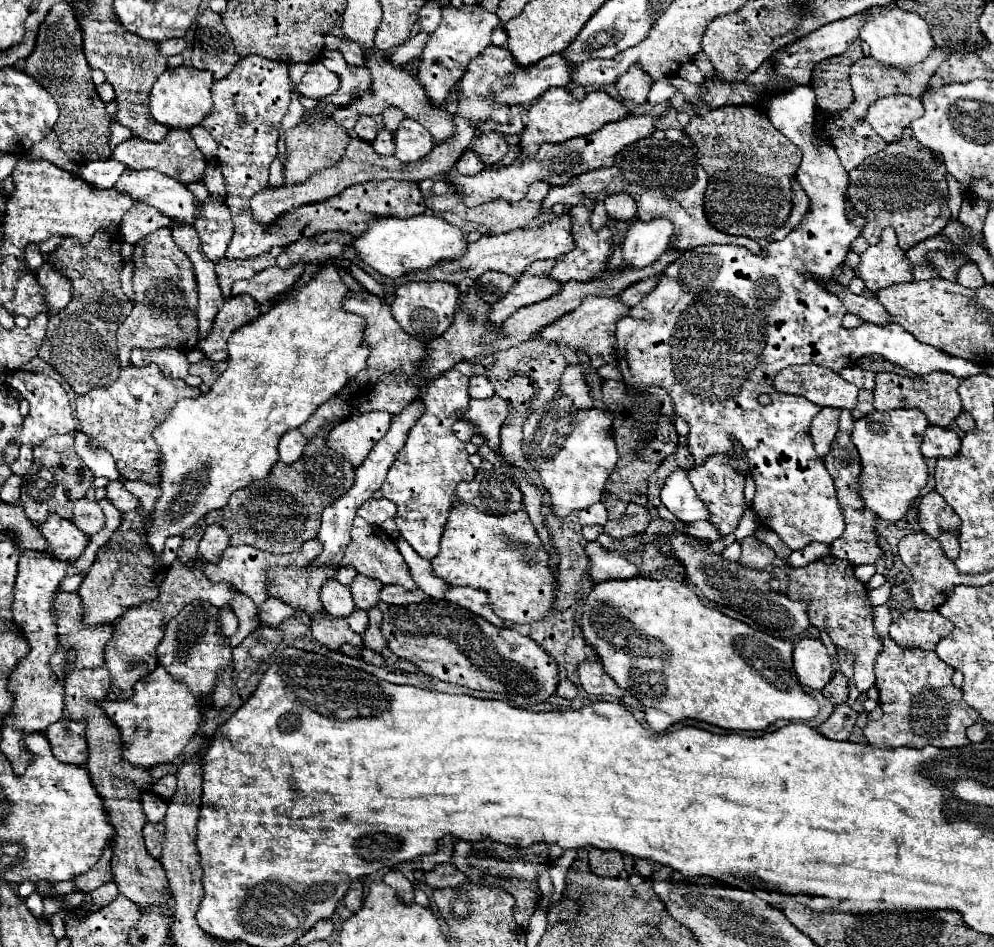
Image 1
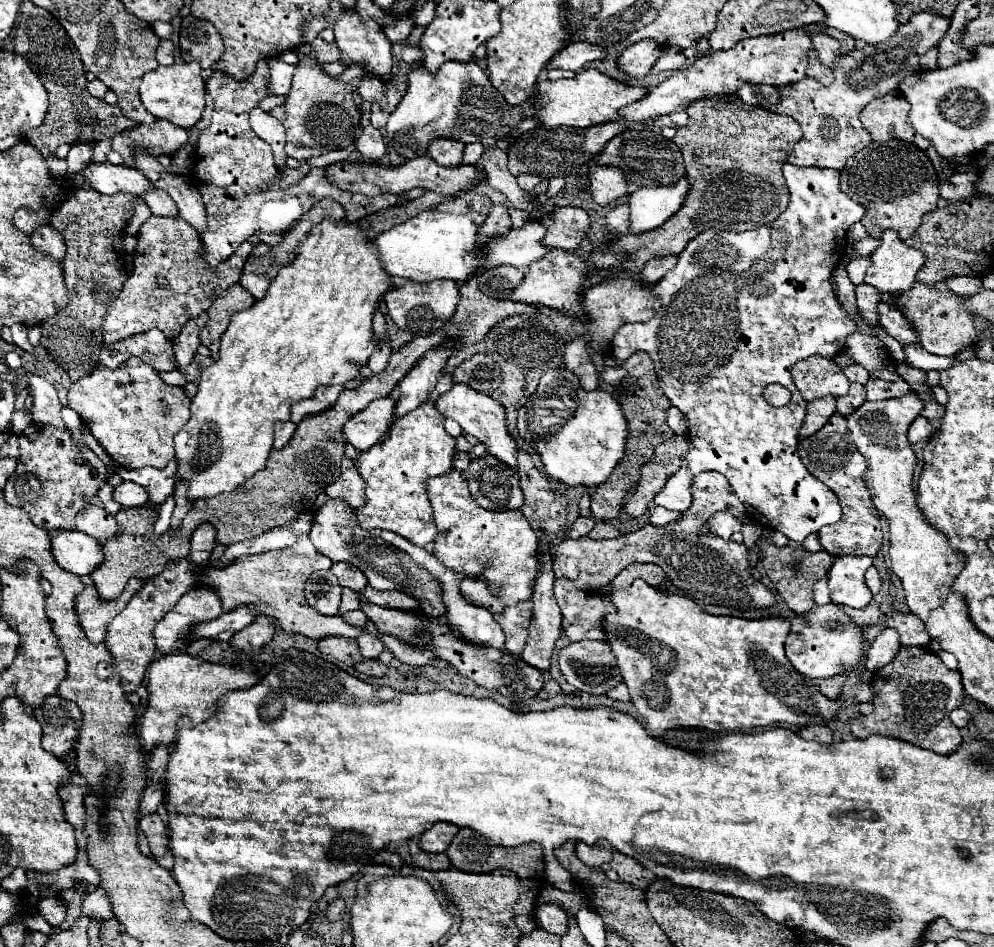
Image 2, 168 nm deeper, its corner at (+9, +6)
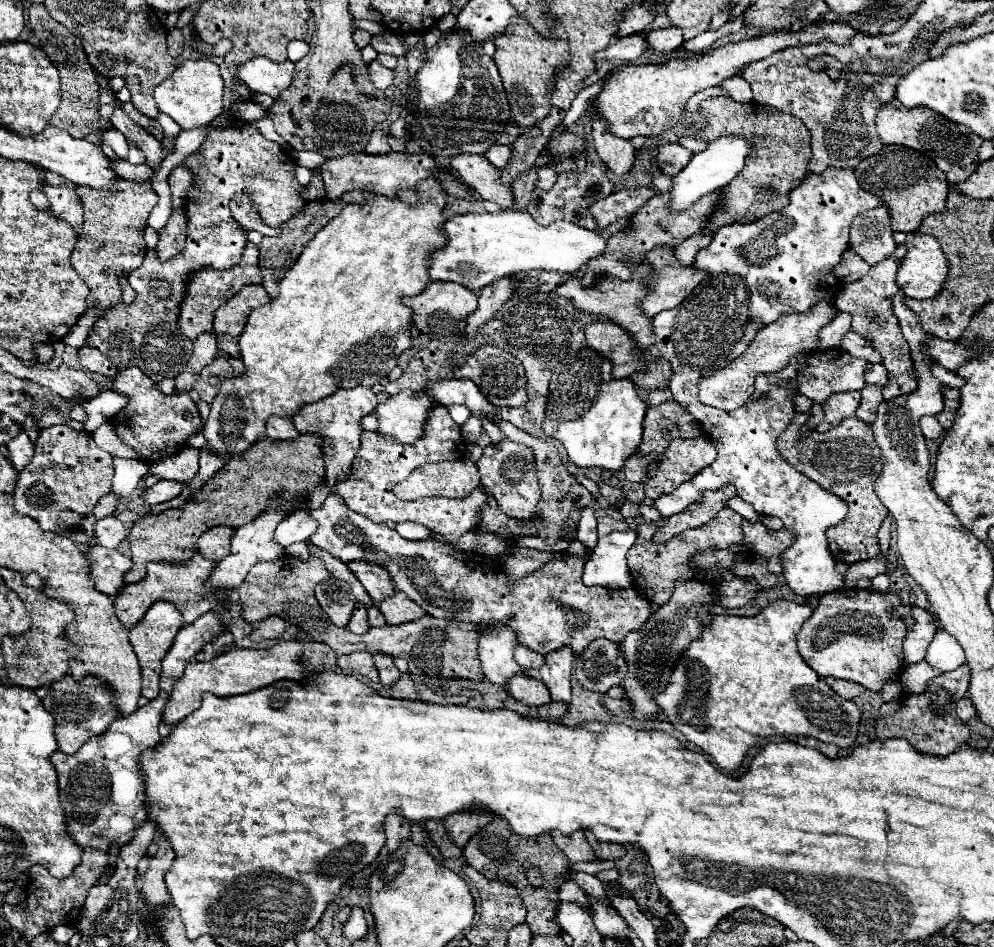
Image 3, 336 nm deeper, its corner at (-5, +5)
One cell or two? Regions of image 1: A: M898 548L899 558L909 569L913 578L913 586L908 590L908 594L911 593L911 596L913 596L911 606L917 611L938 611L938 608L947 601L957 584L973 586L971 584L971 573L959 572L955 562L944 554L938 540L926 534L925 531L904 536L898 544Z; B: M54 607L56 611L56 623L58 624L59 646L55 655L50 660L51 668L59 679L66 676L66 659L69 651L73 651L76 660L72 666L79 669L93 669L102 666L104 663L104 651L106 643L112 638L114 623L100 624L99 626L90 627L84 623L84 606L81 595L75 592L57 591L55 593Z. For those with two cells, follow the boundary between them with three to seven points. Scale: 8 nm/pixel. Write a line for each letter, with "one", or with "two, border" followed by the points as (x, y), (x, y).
A: one
B: one

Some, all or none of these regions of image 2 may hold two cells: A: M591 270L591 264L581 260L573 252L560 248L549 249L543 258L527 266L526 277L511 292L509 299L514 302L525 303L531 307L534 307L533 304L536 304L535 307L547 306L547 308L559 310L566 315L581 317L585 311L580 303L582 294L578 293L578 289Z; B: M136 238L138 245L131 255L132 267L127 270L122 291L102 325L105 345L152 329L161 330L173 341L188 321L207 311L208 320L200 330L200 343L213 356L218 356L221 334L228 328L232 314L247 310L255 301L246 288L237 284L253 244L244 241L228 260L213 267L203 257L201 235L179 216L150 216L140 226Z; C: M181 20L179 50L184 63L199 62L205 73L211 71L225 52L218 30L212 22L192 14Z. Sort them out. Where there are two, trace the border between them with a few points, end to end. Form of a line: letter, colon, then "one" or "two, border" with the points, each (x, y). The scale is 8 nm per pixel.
A: one
B: two, border (236, 283), (223, 291), (209, 305), (207, 311)
C: one

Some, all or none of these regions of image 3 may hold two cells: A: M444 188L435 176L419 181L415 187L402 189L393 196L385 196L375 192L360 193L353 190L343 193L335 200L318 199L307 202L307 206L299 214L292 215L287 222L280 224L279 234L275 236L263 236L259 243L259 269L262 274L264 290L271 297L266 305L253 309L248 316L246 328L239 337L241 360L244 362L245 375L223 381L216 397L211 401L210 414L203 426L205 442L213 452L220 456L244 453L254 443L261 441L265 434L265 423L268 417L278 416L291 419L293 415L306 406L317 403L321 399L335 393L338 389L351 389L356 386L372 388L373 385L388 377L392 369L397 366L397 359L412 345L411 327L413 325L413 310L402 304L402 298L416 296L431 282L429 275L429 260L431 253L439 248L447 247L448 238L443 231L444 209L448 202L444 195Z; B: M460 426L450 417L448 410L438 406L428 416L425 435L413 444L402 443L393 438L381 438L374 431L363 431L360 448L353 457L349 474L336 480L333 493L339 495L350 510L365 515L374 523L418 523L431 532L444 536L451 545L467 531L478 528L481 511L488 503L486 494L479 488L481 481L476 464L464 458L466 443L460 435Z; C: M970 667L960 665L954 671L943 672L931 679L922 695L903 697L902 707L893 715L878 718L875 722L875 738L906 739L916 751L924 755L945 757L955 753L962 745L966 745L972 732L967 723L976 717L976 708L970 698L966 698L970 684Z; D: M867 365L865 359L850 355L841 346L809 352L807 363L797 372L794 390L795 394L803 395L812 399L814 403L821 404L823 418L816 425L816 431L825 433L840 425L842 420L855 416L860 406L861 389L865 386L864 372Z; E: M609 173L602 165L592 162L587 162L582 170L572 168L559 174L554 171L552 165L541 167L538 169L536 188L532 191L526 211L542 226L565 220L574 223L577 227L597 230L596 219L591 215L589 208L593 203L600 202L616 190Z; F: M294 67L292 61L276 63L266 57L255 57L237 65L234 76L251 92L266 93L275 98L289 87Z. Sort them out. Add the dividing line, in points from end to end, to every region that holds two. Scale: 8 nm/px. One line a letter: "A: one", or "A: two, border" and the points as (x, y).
A: two, border (364, 195), (361, 201), (346, 204), (306, 244), (279, 280), (278, 292), (271, 298)
B: two, border (463, 458), (425, 462), (391, 490), (401, 499), (428, 496), (458, 498), (478, 487)
C: two, border (965, 697), (960, 698), (955, 703), (955, 713), (965, 722)
D: two, border (860, 391), (846, 390), (832, 393), (821, 404)
E: two, border (557, 174), (555, 182), (549, 189), (536, 188)
F: one

